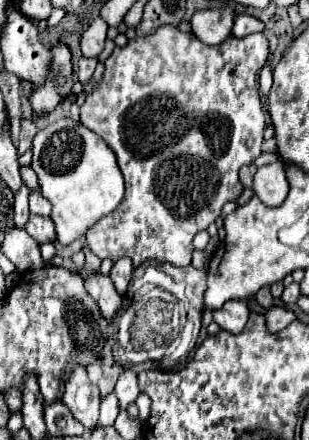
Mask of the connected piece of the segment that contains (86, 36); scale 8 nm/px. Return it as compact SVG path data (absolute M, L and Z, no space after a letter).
M95 18L91 22L91 26L83 32L83 36L81 36L81 50L83 50L85 58L99 56L99 52L103 50L105 32L107 32L107 24L101 18Z

